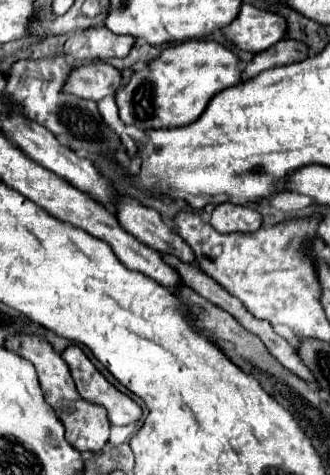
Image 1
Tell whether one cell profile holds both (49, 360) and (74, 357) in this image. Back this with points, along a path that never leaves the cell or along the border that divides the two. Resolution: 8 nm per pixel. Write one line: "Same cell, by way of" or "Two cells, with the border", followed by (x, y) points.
Two cells, with the border (61, 354), (65, 363), (69, 366), (71, 377), (81, 397), (85, 401), (93, 403), (93, 405), (100, 405), (102, 408), (105, 408), (112, 426)

